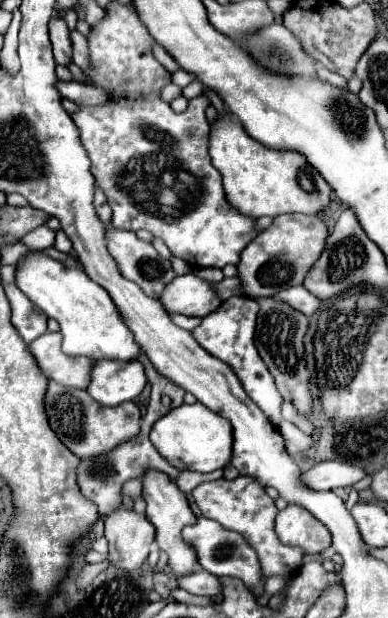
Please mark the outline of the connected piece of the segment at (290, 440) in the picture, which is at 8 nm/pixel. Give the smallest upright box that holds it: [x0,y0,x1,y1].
[279,422,312,455]

